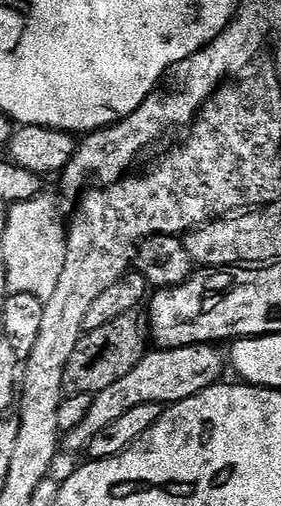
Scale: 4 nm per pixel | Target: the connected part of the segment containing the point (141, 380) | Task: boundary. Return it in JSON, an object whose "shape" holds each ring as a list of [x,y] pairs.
{"shape":[[[203,344],[200,346],[185,346],[184,348],[172,348],[164,350],[161,348],[151,349],[140,360],[140,364],[136,364],[136,368],[132,368],[132,372],[128,372],[124,376],[120,376],[120,380],[116,380],[116,384],[104,388],[104,392],[95,394],[92,397],[92,408],[88,408],[88,416],[84,416],[84,420],[80,420],[80,424],[76,424],[76,428],[72,428],[72,432],[64,435],[64,446],[70,450],[85,451],[87,444],[92,440],[92,436],[96,436],[96,432],[100,432],[100,428],[108,428],[108,424],[113,424],[119,416],[124,416],[124,412],[128,412],[128,408],[137,408],[139,404],[156,404],[165,407],[167,404],[173,404],[184,400],[188,396],[196,396],[204,388],[215,385],[219,381],[218,378],[222,374],[222,362],[224,366],[224,358],[218,355],[219,347],[214,344]]]}

